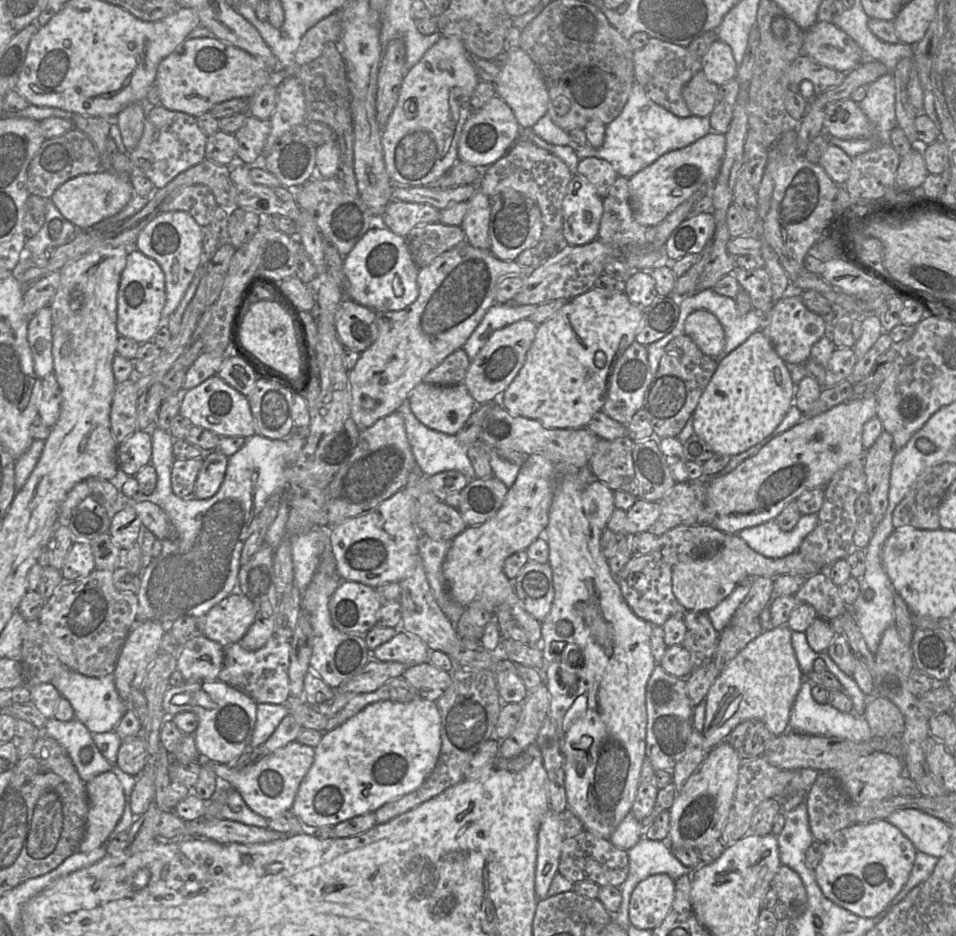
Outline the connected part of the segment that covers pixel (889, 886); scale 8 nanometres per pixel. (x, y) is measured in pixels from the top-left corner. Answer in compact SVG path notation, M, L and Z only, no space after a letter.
M887 819L851 824L826 842L815 877L826 898L851 913L873 918L881 913L907 882L917 850Z

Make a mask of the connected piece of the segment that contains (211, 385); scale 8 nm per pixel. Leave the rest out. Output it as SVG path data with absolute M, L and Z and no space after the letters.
M218 375L211 376L198 386L183 391L179 413L188 419L192 426L210 430L219 437L249 438L256 434L247 397L228 385Z

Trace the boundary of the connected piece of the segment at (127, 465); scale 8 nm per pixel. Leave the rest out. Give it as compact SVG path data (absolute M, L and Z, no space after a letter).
M136 430L118 445L118 465L128 476L136 475L144 466L150 464L152 440L150 430Z

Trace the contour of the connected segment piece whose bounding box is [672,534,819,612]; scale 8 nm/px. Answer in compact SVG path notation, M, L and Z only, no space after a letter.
M728 534L722 548L712 556L681 560L673 566L672 592L687 611L708 612L748 576L774 579L782 575L799 575L807 579L818 572L817 566L798 551L783 558L771 559L755 552L737 534Z

